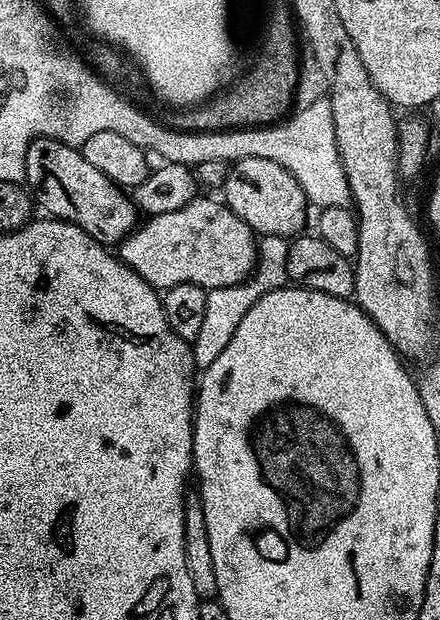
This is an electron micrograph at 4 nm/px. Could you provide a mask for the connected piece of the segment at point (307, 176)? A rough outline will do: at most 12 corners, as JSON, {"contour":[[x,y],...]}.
{"contour":[[328,99],[260,128],[179,132],[145,151],[190,170],[271,158],[318,205],[349,193]]}

